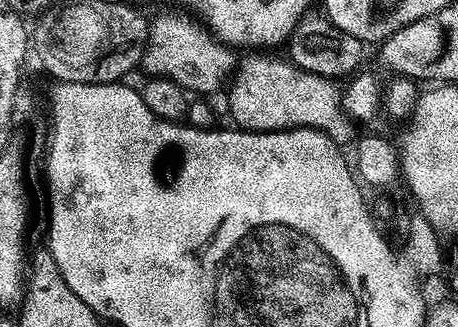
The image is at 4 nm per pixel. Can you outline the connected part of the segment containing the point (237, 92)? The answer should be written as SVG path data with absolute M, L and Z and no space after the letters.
M249 51L238 60L230 87L230 116L238 128L249 131L287 131L289 128L311 127L325 132L331 138L338 138L342 121L343 96L340 86L334 81L317 74L309 74L288 60L281 61L270 57L267 51Z

